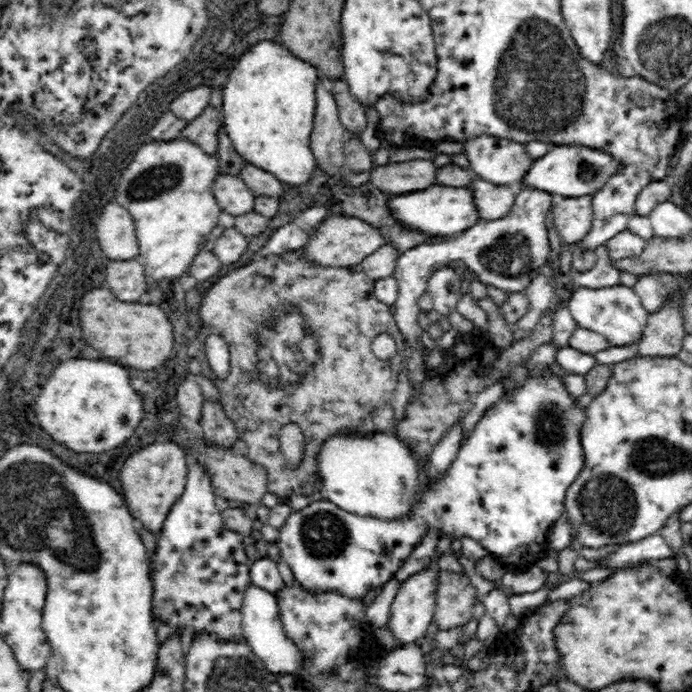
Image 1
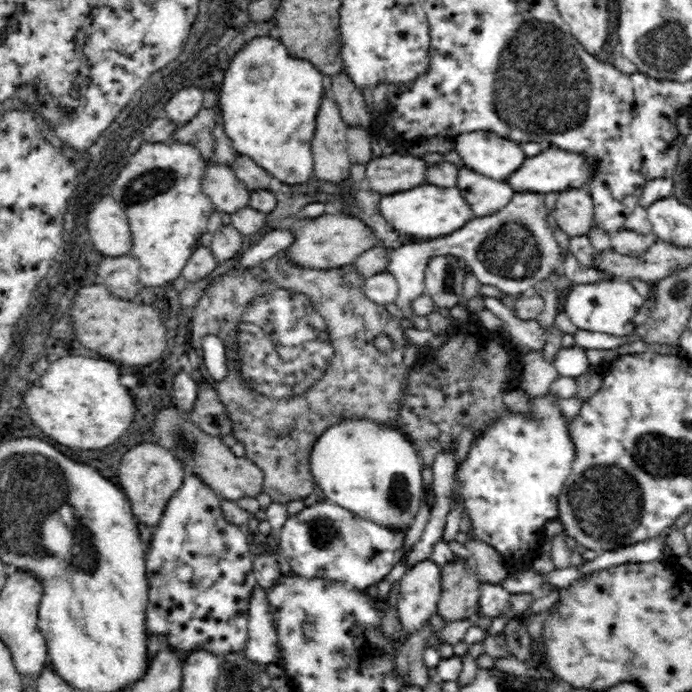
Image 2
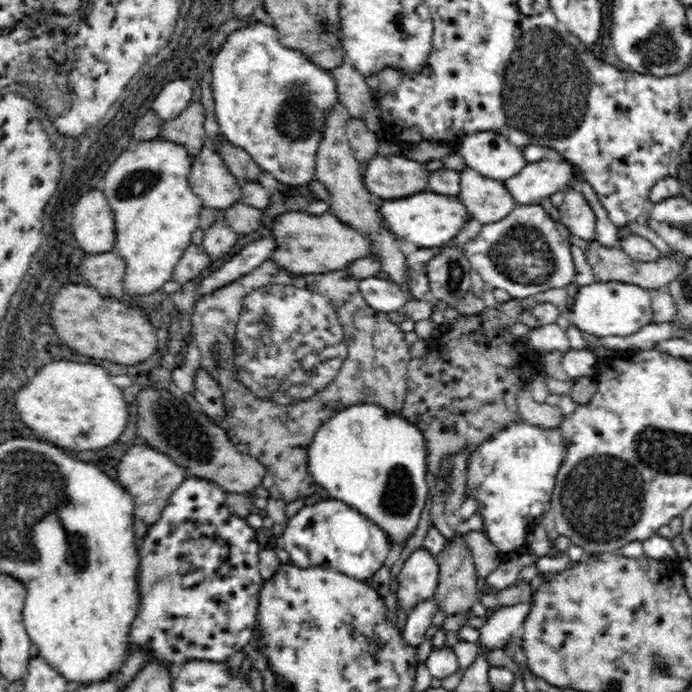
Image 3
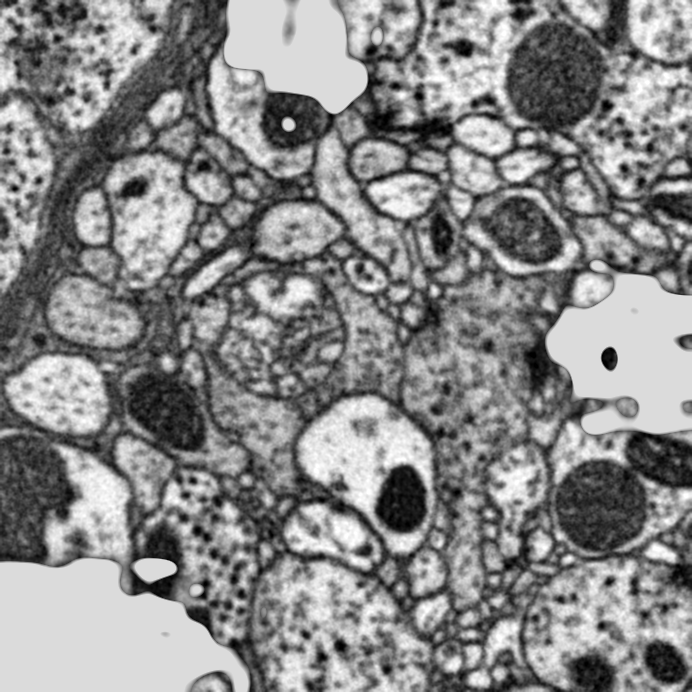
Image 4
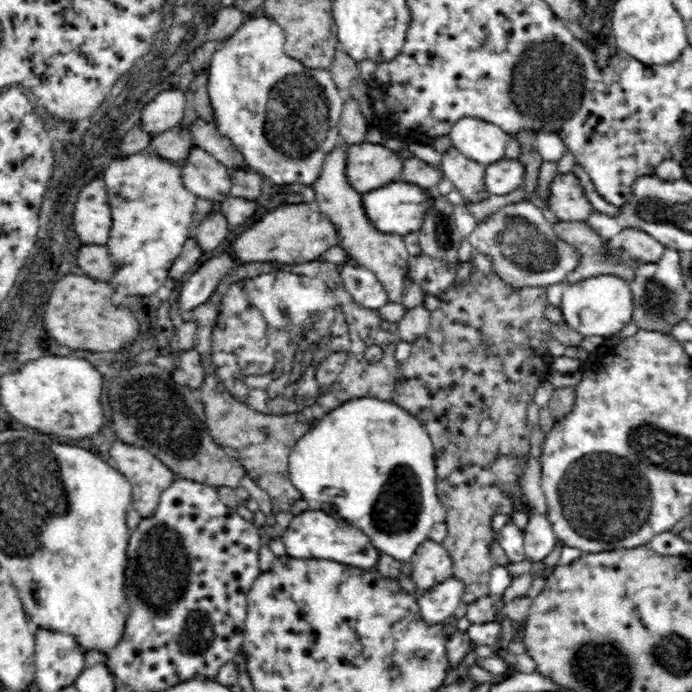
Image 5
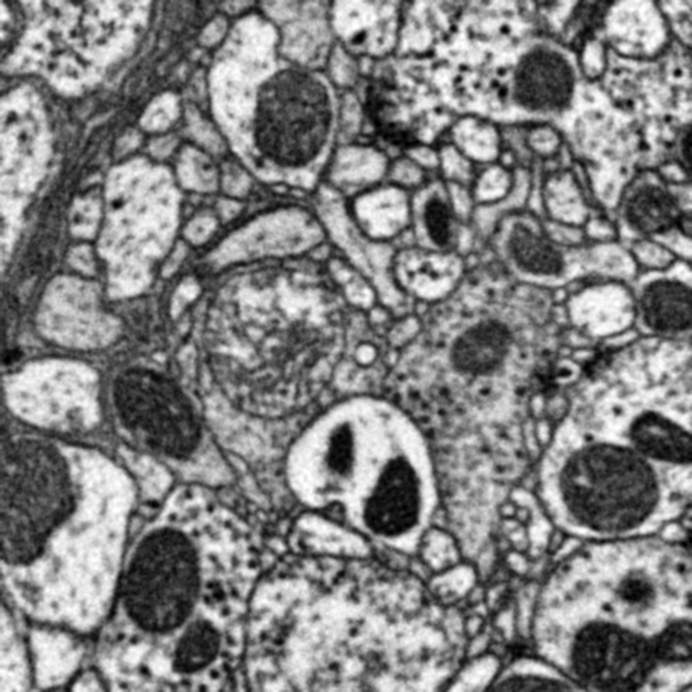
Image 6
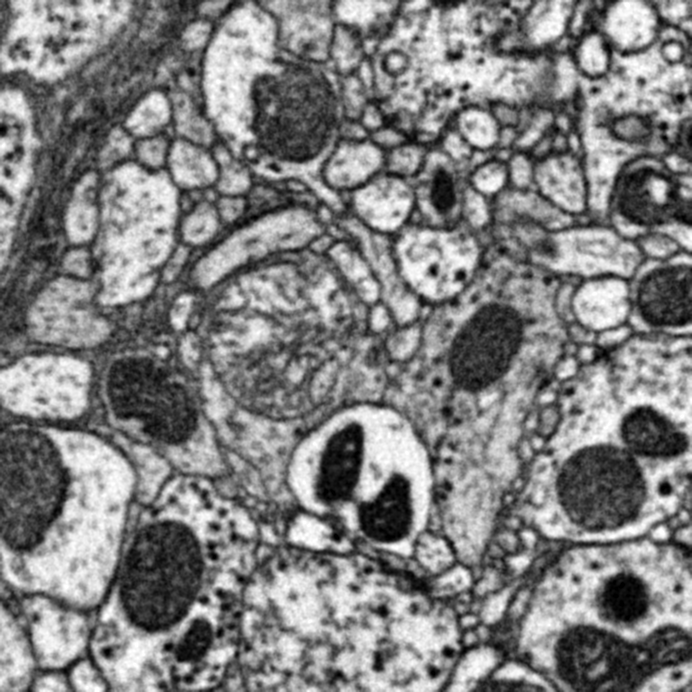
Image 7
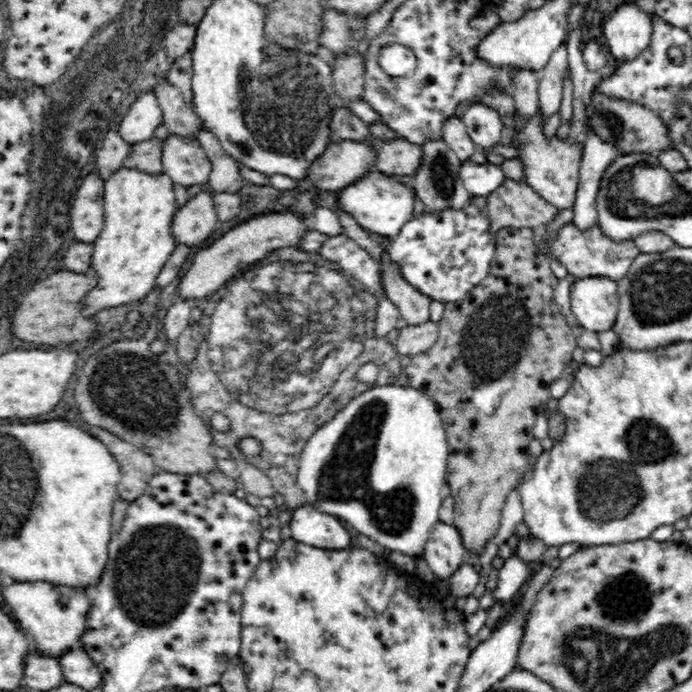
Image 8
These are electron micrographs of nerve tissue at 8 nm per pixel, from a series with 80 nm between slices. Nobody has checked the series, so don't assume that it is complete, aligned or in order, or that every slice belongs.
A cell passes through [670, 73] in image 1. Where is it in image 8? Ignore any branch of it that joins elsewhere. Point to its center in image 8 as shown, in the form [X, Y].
[628, 33]

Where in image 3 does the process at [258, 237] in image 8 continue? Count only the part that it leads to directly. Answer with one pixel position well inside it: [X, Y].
[309, 246]

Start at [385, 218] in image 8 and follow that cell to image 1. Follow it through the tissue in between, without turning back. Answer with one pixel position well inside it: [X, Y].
[440, 210]

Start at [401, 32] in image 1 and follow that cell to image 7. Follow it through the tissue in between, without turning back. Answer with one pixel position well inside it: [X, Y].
[360, 5]

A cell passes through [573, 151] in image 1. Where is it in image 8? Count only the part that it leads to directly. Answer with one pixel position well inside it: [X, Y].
[480, 180]

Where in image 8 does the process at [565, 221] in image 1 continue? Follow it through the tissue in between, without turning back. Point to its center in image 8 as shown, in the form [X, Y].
[554, 169]

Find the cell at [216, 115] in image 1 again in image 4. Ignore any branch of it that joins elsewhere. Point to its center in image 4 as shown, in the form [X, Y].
[182, 139]

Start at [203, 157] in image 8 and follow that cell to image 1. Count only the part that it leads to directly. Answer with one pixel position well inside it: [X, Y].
[233, 196]

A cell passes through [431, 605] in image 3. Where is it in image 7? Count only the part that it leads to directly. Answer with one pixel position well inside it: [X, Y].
[460, 580]

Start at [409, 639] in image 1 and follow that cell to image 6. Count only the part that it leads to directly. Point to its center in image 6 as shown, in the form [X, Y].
[441, 552]

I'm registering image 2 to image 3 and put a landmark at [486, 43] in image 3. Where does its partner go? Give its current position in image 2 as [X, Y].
[480, 40]

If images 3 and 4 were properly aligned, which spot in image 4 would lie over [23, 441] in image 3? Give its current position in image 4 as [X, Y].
[20, 432]

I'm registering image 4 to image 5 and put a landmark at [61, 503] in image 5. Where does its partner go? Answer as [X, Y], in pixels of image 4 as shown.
[61, 500]

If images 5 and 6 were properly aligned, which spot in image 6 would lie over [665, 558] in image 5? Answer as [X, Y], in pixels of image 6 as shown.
[672, 550]

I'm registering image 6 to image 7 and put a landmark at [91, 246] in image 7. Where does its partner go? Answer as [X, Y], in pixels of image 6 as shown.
[88, 238]

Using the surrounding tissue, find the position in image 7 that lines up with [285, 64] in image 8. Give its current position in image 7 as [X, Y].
[296, 70]

